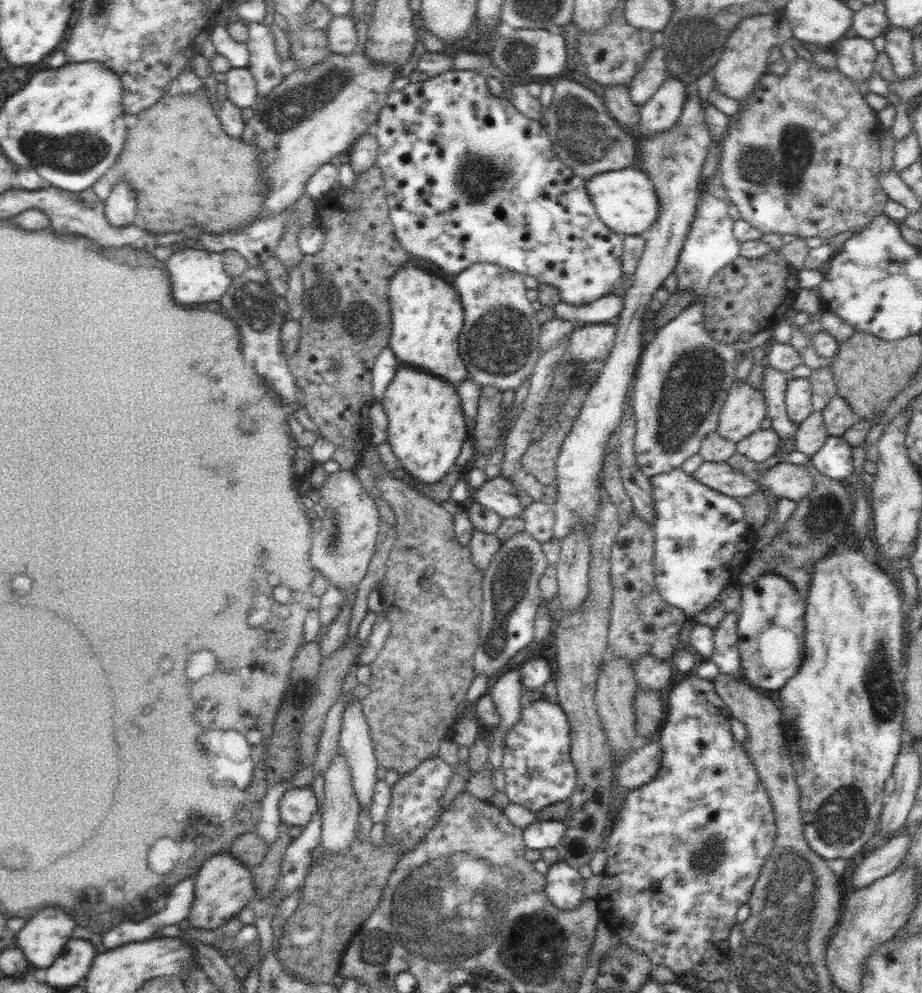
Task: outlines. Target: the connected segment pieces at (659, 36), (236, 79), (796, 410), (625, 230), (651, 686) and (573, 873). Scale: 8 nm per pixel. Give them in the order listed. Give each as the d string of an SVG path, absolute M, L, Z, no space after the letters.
M663 30L653 34L651 45L653 49L648 53L646 62L640 68L640 72L636 72L636 76L629 86L631 101L638 106L648 102L668 78L664 58Z
M231 68L226 73L227 97L238 107L254 107L257 96L257 84L252 80L248 69Z
M788 376L785 392L787 416L797 426L804 422L812 412L812 387L809 377L790 378Z
M637 166L601 172L586 179L587 191L602 222L619 233L643 236L650 230L659 211L659 198L651 178Z
M647 654L634 666L637 688L660 691L666 688L672 680L672 671L669 662L658 660Z
M560 860L550 866L544 877L546 895L559 909L572 910L582 904L586 880L576 867Z

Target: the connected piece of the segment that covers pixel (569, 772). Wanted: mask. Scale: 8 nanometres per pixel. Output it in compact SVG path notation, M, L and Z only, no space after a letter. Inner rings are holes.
M548 698L534 701L530 707L521 710L518 722L508 729L505 736L505 748L501 769L506 775L506 788L504 790L509 803L521 804L527 810L538 814L549 804L566 801L578 782L578 771L572 763L571 738L569 735L569 720L565 711L556 703L551 703Z

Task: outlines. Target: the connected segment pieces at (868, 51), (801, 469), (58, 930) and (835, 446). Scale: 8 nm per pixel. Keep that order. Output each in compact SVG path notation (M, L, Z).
M849 32L836 50L837 69L859 86L871 78L878 53L872 40Z
M789 461L776 463L767 470L758 466L753 475L760 490L770 491L780 498L801 501L814 488L814 479L806 465L793 464Z
M46 908L42 912L38 912L18 934L18 946L23 952L26 960L32 964L39 973L52 966L54 959L62 954L65 949L66 942L71 939L72 930L74 930L76 922L72 916L68 916L62 908Z
M829 435L822 448L812 455L810 462L822 474L841 482L854 472L852 446L844 435Z

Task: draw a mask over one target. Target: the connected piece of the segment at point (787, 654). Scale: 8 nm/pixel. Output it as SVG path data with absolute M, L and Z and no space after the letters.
M761 574L754 583L741 587L737 639L741 678L765 692L779 691L796 674L805 651L805 600L782 574Z

